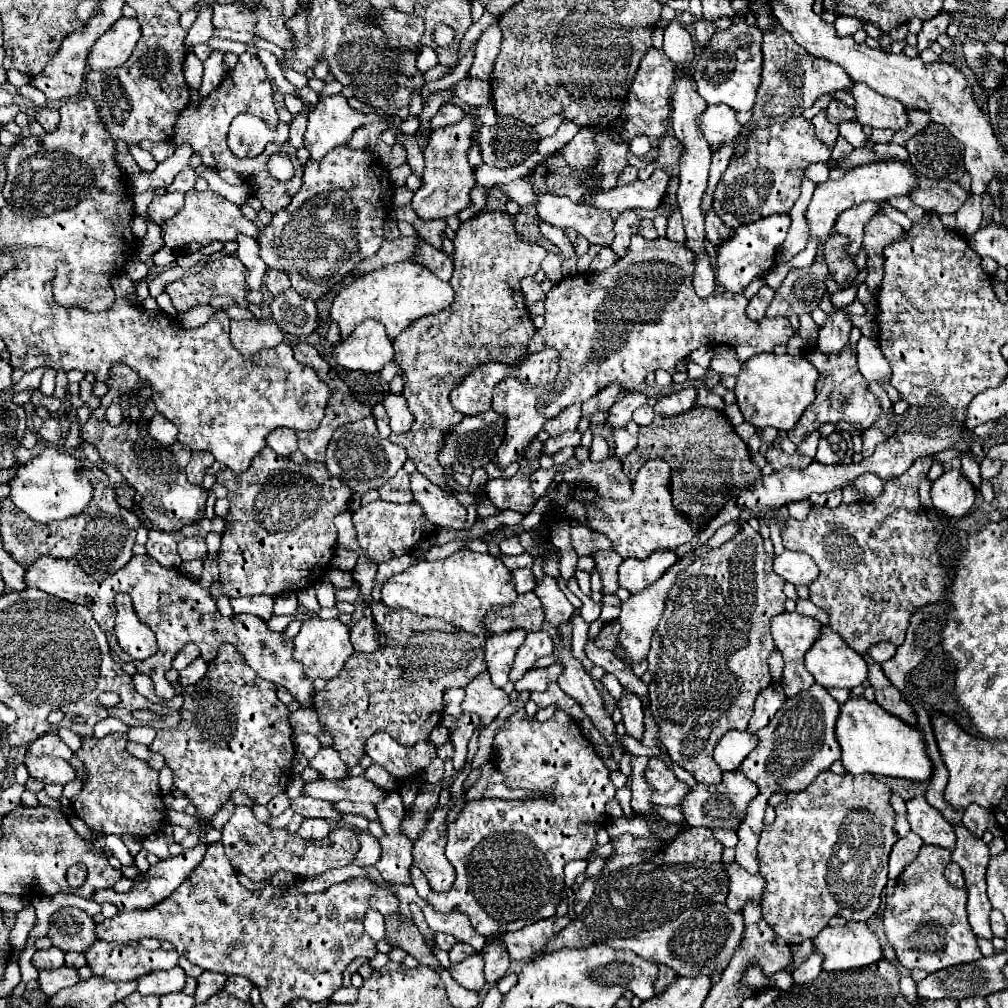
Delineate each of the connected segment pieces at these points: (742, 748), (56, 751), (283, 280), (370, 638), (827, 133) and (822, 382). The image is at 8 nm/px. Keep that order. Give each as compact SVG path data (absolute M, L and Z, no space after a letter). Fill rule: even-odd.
M728 731L714 749L714 761L722 771L736 771L756 743L756 735L748 731Z
M48 733L48 735L38 737L36 741L32 741L32 745L28 747L28 753L62 757L62 759L70 759L72 757L72 751L62 743L62 739L56 733Z
M268 269L268 273L266 273L266 287L276 297L276 295L280 295L280 293L290 289L290 279L288 279L286 273L280 273L276 269Z
M360 617L350 629L350 635L352 635L352 645L356 651L370 653L380 647L380 641L376 641L376 635L378 635L376 623L368 617Z
M822 109L814 119L812 119L814 127L816 127L816 137L826 143L828 147L834 147L834 141L838 137L838 125L830 123L828 121L828 115L826 115L826 109Z
M846 345L838 355L824 355L824 353L818 353L814 349L806 349L806 351L804 351L804 357L808 357L808 361L820 373L820 379L816 383L816 401L804 411L798 425L792 431L788 431L788 439L794 441L796 445L802 443L806 439L806 435L810 435L822 423L832 421L832 415L836 415L836 419L842 419L846 423L856 425L860 431L868 429L880 415L880 401L868 391L866 379L858 371L856 347ZM806 351L812 351L812 353L806 355Z

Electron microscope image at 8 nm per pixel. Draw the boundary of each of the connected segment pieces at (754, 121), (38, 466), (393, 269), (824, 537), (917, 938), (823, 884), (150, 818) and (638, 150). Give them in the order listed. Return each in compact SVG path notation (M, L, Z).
M776 25L774 33L764 33L762 53L764 53L762 83L758 85L758 91L756 91L756 103L754 103L754 109L752 109L752 119L750 119L748 127L742 127L742 131L736 139L732 139L730 143L722 145L716 151L712 151L710 179L708 179L708 189L702 197L702 211L708 211L708 207L712 205L714 189L716 189L720 177L724 175L724 171L728 167L728 159L732 159L736 155L738 145L748 143L748 137L754 129L764 127L764 125L772 125L776 121L786 121L788 117L794 117L794 115L800 115L804 109L812 107L818 97L822 97L826 93L842 91L842 89L852 85L852 79L848 77L848 73L844 69L840 69L840 65L834 65L830 61L810 57L808 53L804 53L804 49L800 49L800 45L796 45L796 41L792 41L792 35L788 35L782 29L782 25Z
M46 447L38 457L18 467L18 475L10 481L10 497L36 523L48 525L72 515L80 515L94 497L94 487L78 471L78 459L58 447Z
M394 263L386 265L384 269L372 271L360 277L354 285L346 287L336 295L330 307L330 321L336 321L340 327L340 337L348 337L358 323L366 319L380 321L386 327L388 337L396 337L402 329L406 329L412 321L438 313L440 309L448 307L454 299L454 291L446 281L440 281L432 271L410 263Z
M918 459L906 473L902 473L900 477L896 477L894 481L888 481L884 483L884 493L878 497L878 499L872 499L872 501L856 501L856 503L840 503L838 507L812 507L808 517L802 519L802 521L796 521L796 519L788 519L786 521L786 527L782 531L782 543L786 549L792 549L792 551L804 551L808 553L818 569L820 569L820 575L818 575L818 581L814 581L810 585L810 601L814 605L818 605L820 609L824 609L828 615L830 615L830 629L832 631L838 631L840 637L858 653L866 653L870 649L870 645L878 643L878 641L890 641L894 645L902 645L904 641L904 635L906 635L906 629L908 629L908 623L910 623L910 615L914 613L916 607L922 607L926 603L934 603L934 601L940 601L940 593L944 589L944 575L946 571L942 567L938 567L938 555L936 555L936 545L940 541L940 535L934 531L934 523L928 519L926 511L922 509L920 505L920 495L918 495L918 485L926 479L928 475L928 469L932 465L932 459Z
M922 845L918 857L898 877L896 891L886 897L886 909L882 915L884 933L896 951L898 963L910 971L924 969L934 973L982 957L976 943L978 937L970 929L966 917L966 889L956 889L944 879L950 853L950 849Z
M824 771L804 791L788 793L776 807L776 821L762 831L758 857L760 875L766 879L762 915L780 939L790 945L802 943L814 939L834 915L864 923L876 913L880 907L880 893L888 881L888 855L896 843L892 833L894 811L890 807L890 795L892 791L876 775L836 775Z
M110 733L102 739L82 739L82 747L76 751L76 755L80 761L84 761L88 777L80 797L74 799L74 809L76 815L94 831L104 835L132 835L144 839L160 831L166 817L166 807L158 785L158 771L132 757L126 751L126 741L128 737L124 733Z
M634 137L632 141L630 141L630 153L634 155L634 157L638 157L638 159L642 159L642 157L646 157L646 153L650 151L650 141L646 139L646 137Z

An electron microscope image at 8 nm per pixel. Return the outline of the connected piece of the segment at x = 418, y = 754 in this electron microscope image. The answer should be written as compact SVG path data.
M372 733L366 741L366 755L380 763L396 781L404 783L410 777L420 775L436 757L436 745L432 741L420 741L404 747L388 733Z

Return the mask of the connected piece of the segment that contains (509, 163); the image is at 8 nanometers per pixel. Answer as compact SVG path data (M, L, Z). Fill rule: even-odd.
M500 117L496 125L482 125L476 131L476 141L482 149L484 163L506 169L520 165L538 147L538 133L534 127L514 121L514 117Z

